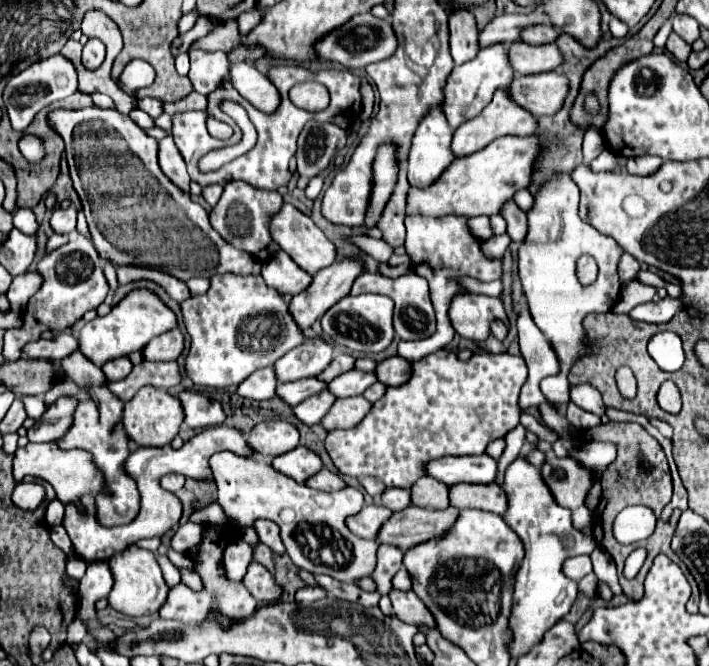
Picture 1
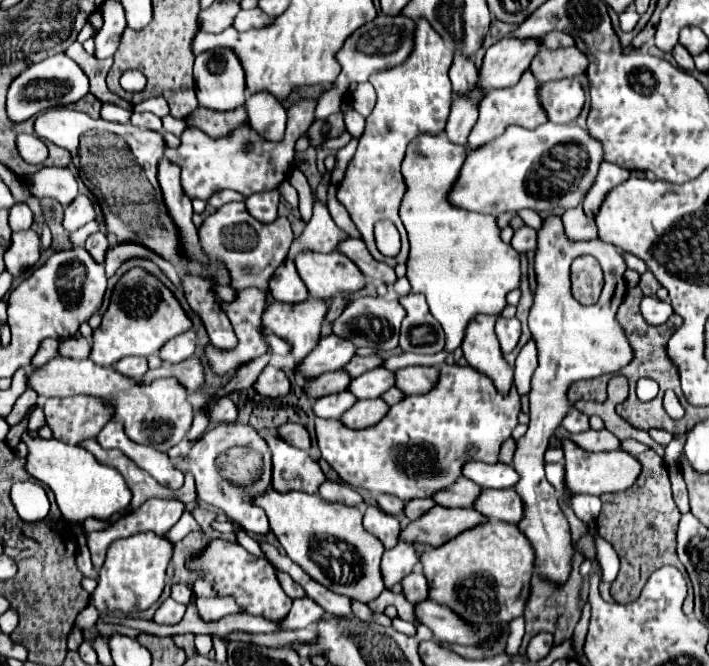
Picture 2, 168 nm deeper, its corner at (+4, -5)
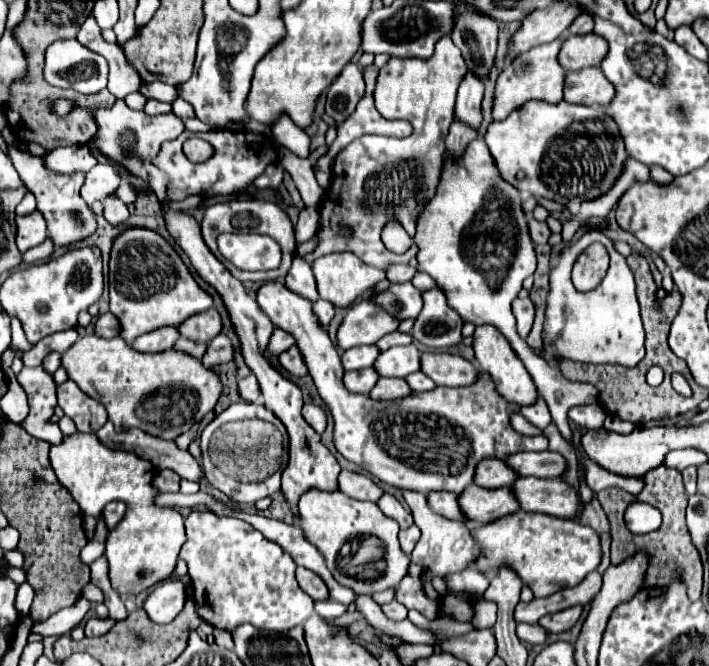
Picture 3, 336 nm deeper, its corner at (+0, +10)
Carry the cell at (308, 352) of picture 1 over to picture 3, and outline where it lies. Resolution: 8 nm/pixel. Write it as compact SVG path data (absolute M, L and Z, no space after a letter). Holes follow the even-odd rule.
M389 281L377 283L369 295L365 295L357 305L347 311L337 333L339 353L357 345L373 345L387 333L397 331L401 321L375 303L375 297L387 289Z

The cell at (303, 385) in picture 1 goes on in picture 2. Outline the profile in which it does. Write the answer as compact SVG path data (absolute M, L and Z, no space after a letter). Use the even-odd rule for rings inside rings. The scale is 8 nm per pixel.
M335 370L335 372L327 372L323 376L317 378L309 378L303 384L303 392L307 398L321 398L327 394L335 394L335 392L343 392L349 384L349 376L343 370Z

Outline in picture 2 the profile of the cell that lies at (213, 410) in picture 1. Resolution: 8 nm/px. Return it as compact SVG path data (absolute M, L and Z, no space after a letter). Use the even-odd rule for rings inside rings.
M225 396L225 398L213 400L213 402L209 404L207 416L209 416L213 422L235 422L235 418L237 418L237 408L235 408L235 404Z

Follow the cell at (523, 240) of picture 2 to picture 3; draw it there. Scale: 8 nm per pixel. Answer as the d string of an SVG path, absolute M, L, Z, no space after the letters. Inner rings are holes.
M529 219L529 233L531 233L531 239L535 243L547 243L551 231L547 227L547 223L543 221L535 221L535 219Z

